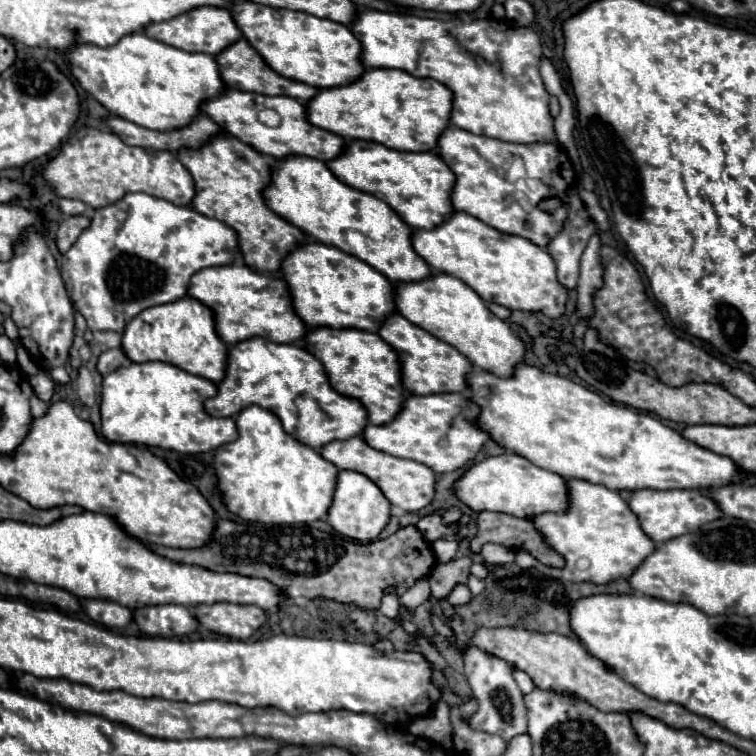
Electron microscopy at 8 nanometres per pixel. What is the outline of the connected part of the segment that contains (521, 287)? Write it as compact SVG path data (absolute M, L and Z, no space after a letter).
M452 213L450 219L434 229L416 229L412 233L412 247L434 271L464 281L486 303L542 311L546 317L560 317L564 313L568 293L556 279L556 265L546 249L528 239L500 233L468 213Z

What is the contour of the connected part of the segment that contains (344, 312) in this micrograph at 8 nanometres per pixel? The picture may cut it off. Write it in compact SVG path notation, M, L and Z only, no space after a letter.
M302 243L286 255L280 269L290 289L294 311L308 327L326 325L334 329L354 327L362 331L378 331L380 323L394 313L392 283L368 263L346 255L336 247Z

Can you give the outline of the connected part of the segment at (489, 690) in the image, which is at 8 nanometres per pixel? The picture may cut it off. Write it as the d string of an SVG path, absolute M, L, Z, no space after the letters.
M468 649L464 653L464 663L466 663L466 679L478 701L478 711L470 717L470 727L484 733L500 735L504 741L510 741L516 735L526 733L528 713L524 707L524 697L512 677L512 669L508 667L508 663L496 657L488 657L480 649Z

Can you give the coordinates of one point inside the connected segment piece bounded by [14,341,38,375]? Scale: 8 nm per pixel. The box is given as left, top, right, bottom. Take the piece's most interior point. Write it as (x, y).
(25, 361)

